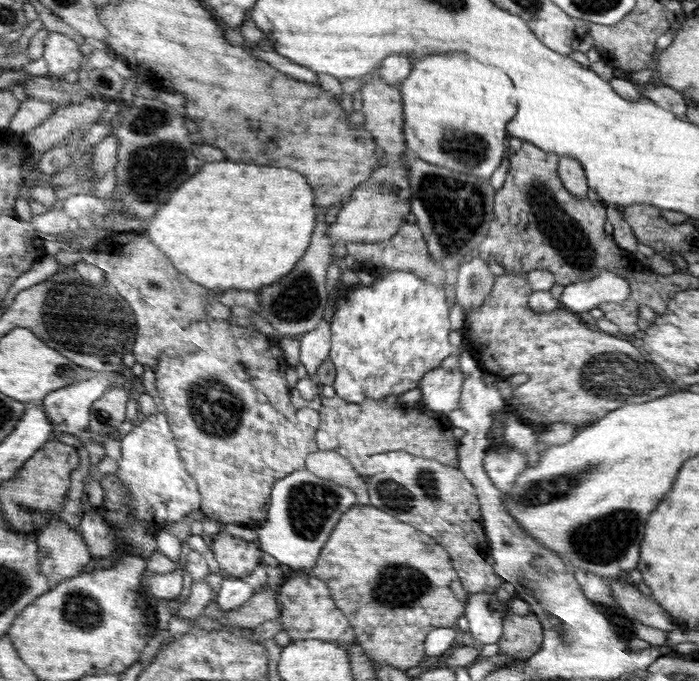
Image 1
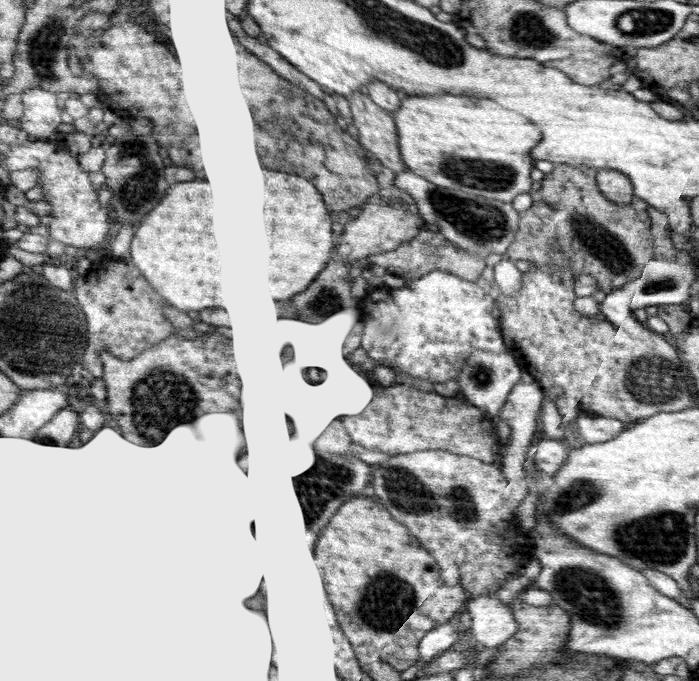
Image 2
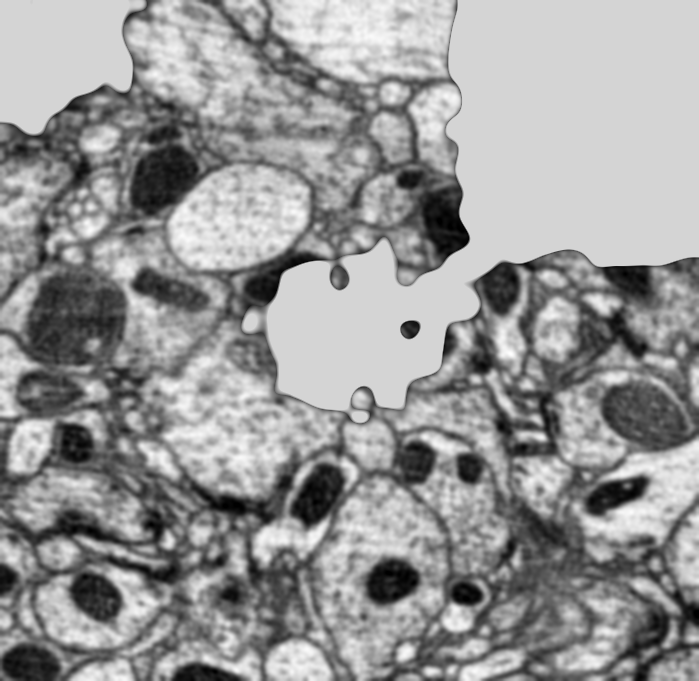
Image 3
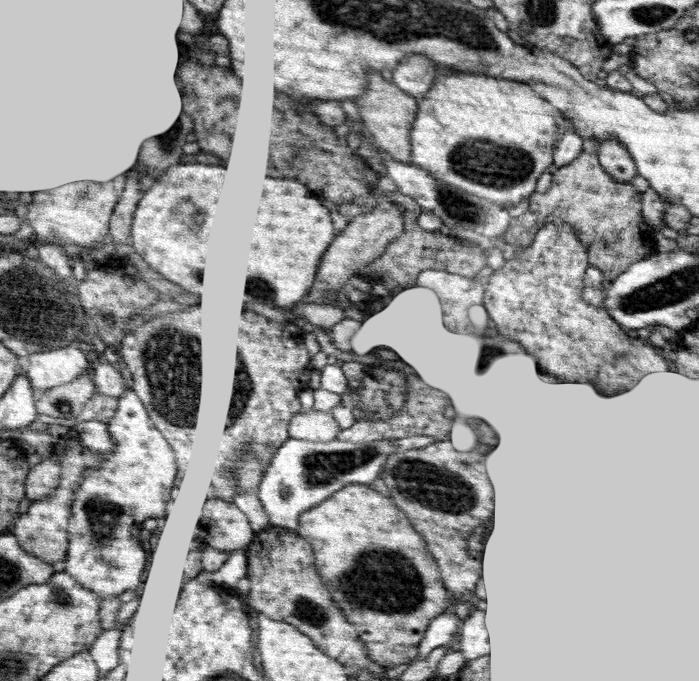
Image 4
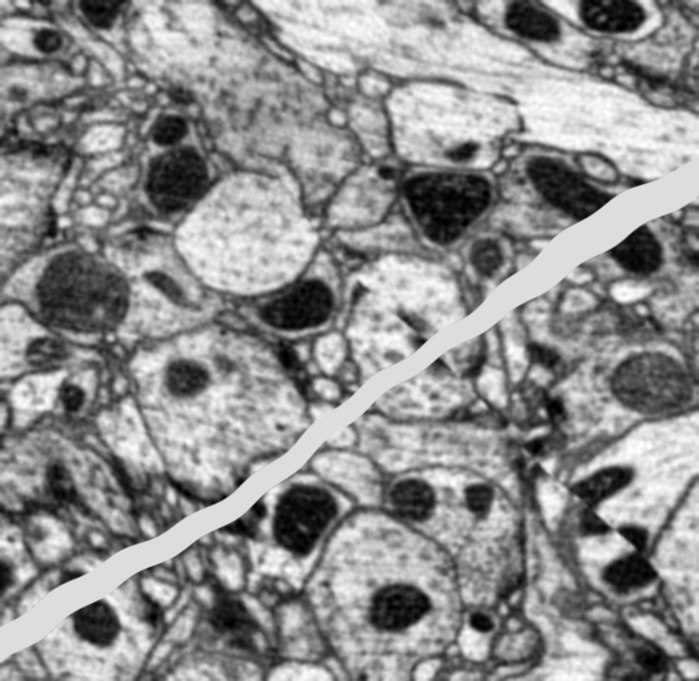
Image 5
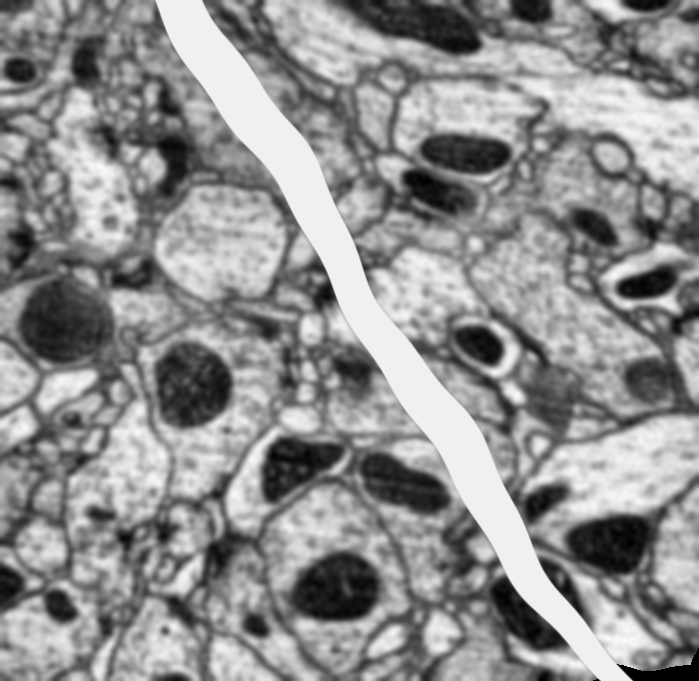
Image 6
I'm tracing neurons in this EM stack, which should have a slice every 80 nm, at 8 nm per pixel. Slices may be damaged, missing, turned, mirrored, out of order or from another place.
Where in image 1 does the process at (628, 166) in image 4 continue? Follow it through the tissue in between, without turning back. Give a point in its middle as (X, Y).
(574, 177)

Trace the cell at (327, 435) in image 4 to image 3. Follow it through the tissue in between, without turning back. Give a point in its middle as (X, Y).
(370, 440)

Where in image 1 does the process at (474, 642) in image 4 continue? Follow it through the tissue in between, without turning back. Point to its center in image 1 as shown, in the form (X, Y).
(484, 612)

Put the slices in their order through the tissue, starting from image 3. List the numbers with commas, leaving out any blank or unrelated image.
3, 5, 1, 2, 6, 4

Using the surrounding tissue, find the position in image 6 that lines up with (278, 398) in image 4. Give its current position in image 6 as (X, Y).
(258, 388)

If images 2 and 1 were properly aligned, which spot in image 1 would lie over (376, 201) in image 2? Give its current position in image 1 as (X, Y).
(363, 187)

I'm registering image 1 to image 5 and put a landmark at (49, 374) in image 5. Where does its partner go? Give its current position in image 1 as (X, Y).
(77, 397)

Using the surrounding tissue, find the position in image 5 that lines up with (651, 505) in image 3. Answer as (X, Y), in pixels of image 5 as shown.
(648, 492)

